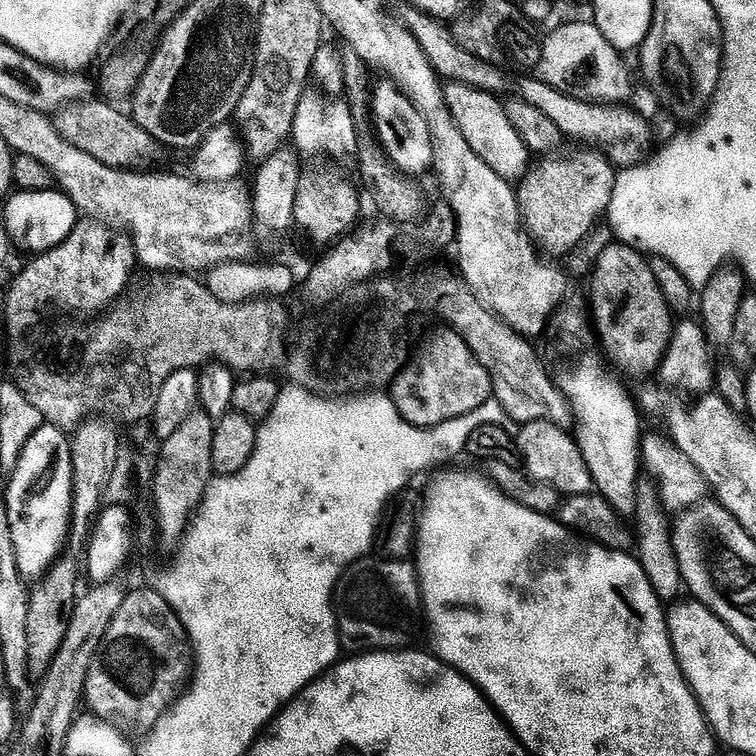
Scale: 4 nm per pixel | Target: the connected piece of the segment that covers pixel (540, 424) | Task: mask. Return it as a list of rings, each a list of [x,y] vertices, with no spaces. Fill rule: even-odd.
[[[540,419],[525,423],[517,433],[517,448],[528,476],[535,481],[548,484],[564,496],[585,496],[594,489],[593,476],[579,443],[572,440],[561,425],[551,419]]]

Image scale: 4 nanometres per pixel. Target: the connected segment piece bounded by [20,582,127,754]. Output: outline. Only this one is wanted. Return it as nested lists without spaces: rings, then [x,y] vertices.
[[[115,582],[97,584],[76,600],[71,609],[65,638],[50,660],[46,679],[41,679],[36,700],[30,709],[30,718],[22,726],[20,748],[23,753],[38,751],[49,739],[56,746],[61,745],[75,723],[78,706],[81,707],[90,664],[104,640],[106,630],[113,621],[127,593],[126,588]]]

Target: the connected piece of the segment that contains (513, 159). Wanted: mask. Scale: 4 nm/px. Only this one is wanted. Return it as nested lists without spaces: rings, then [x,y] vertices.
[[[463,82],[445,83],[443,90],[446,106],[458,126],[458,130],[462,130],[462,138],[466,138],[466,142],[470,142],[470,150],[474,150],[474,154],[478,154],[480,161],[487,167],[489,164],[493,168],[491,171],[497,177],[509,182],[519,181],[529,170],[530,153],[528,147],[522,142],[518,130],[514,126],[510,126],[510,118],[505,105],[499,104],[492,97],[491,91],[473,88],[472,85]]]

